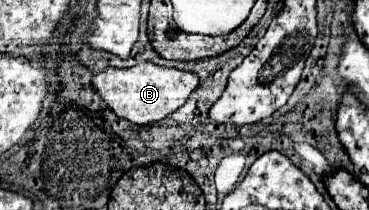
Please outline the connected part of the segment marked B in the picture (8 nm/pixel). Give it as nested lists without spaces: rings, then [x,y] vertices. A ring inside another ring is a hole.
[[[151,61],[137,63],[127,69],[107,67],[93,77],[93,87],[107,101],[107,105],[119,117],[137,125],[149,125],[165,119],[187,101],[187,97],[197,89],[197,85],[199,85],[199,77],[195,73],[181,71],[175,67],[159,67]]]

